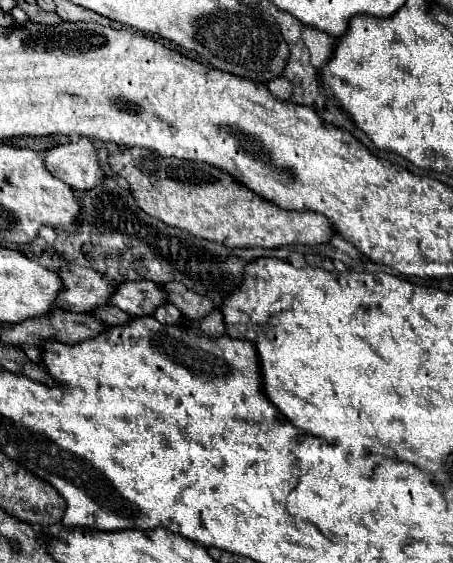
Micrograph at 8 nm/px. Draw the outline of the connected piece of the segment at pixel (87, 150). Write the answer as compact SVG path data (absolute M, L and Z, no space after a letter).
M80 139L76 143L66 143L60 147L52 147L44 153L44 163L52 175L72 185L72 189L94 189L106 177L94 145L90 139Z

